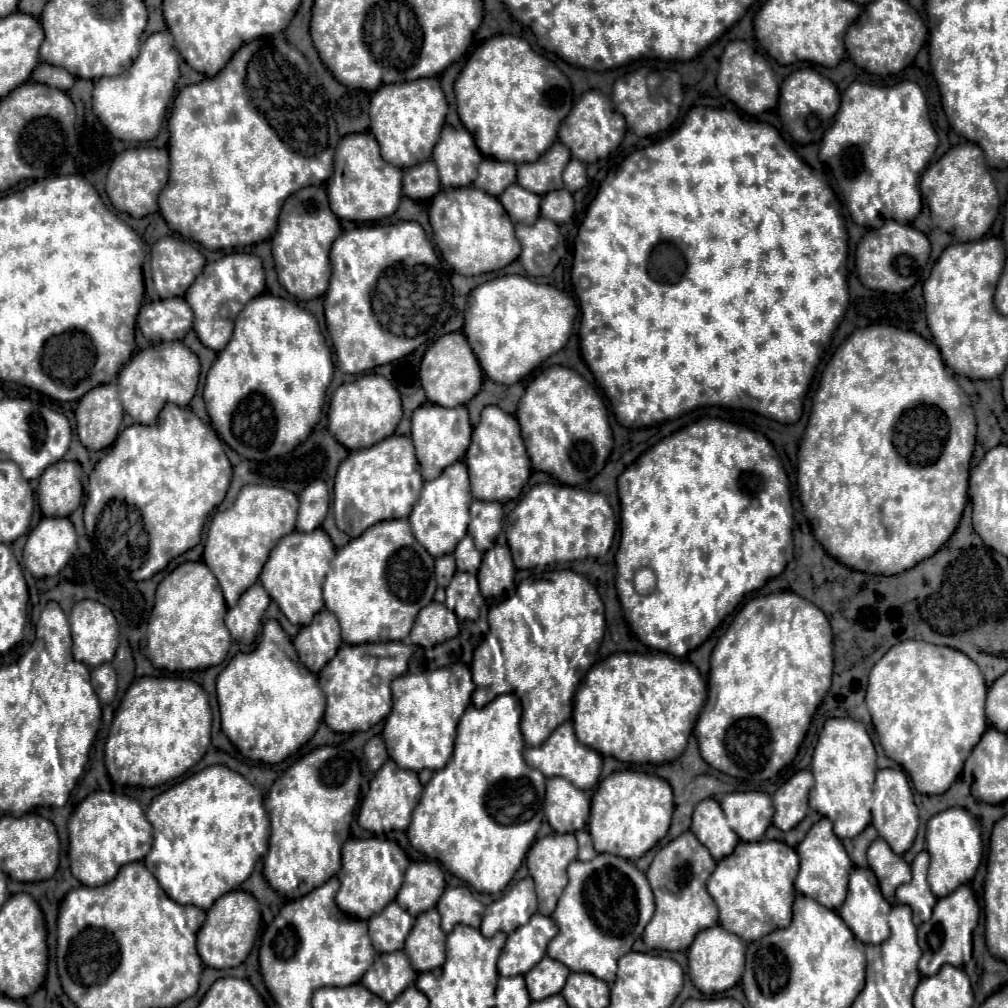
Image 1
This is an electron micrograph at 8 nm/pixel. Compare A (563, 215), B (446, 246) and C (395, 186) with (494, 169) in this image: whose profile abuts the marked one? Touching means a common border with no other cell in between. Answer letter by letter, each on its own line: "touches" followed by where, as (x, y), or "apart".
A: apart
B: touches (484, 191)
C: apart

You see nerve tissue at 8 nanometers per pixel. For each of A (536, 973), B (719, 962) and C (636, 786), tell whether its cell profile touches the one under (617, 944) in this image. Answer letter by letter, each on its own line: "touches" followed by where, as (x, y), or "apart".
A: touches (559, 961)
B: apart
C: touches (617, 855)

